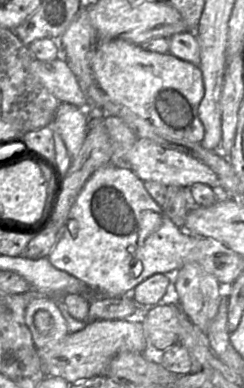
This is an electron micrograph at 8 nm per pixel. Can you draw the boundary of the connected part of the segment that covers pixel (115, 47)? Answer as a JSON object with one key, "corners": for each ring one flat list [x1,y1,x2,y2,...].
{"corners":[[113,39,97,41,92,55,92,71,99,87,114,102,173,137,202,142,205,128,198,116,198,106,204,97,204,82,198,65,171,53,157,53,143,49,140,44]]}

